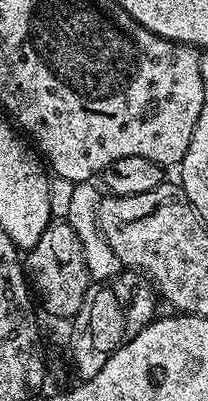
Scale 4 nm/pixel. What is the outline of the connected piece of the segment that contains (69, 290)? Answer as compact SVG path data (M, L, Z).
M53 219L34 248L25 253L22 261L29 287L39 303L40 300L43 303L40 303L41 309L44 308L56 318L74 318L84 303L85 293L92 284L92 277L73 226L65 219Z

